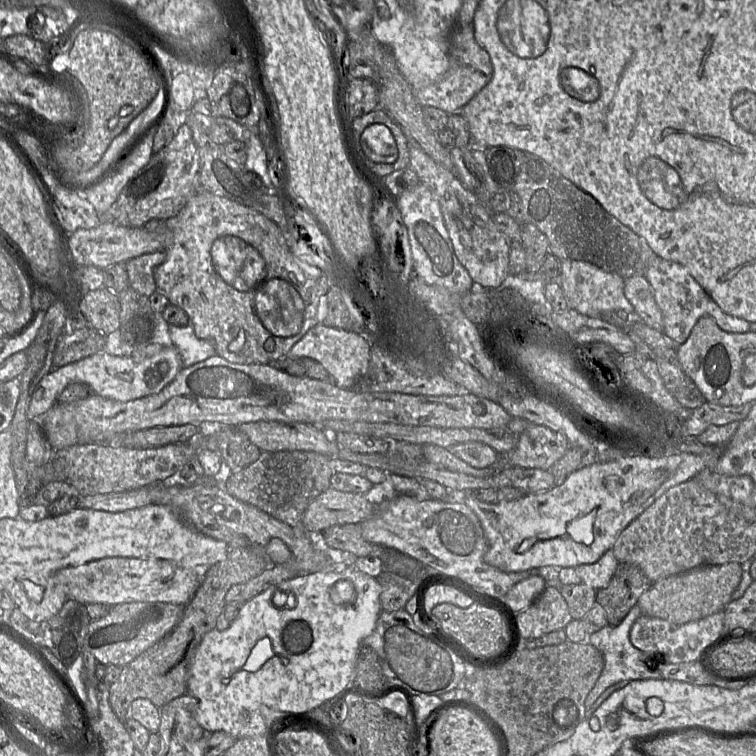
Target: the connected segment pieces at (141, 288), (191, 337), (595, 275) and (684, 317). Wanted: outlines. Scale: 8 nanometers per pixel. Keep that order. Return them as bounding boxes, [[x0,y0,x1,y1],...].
[[125,250,167,297],[170,324,215,367],[558,259,642,326],[644,257,751,345]]

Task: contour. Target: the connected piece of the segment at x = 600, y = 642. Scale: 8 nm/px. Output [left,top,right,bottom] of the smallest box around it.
[585,604,663,709]

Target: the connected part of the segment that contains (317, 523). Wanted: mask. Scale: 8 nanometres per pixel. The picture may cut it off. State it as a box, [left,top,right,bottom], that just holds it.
[302,487,376,532]

